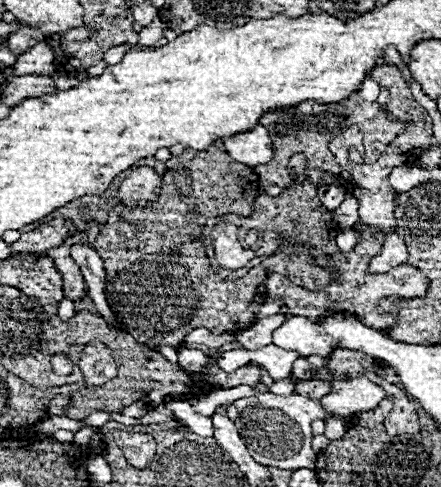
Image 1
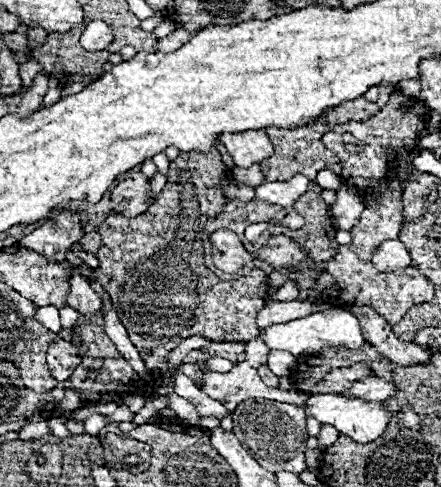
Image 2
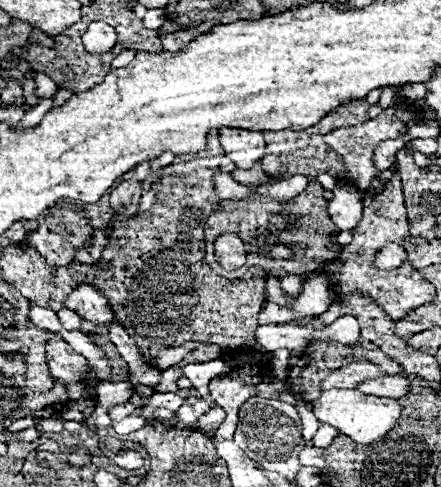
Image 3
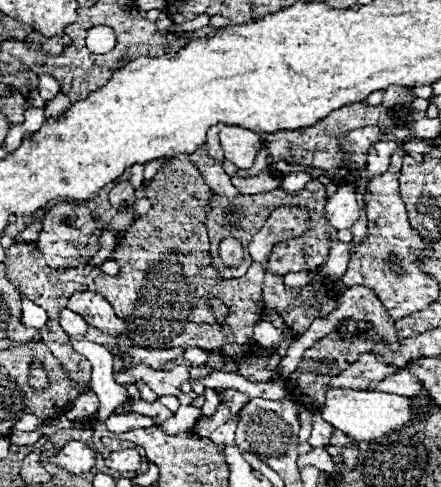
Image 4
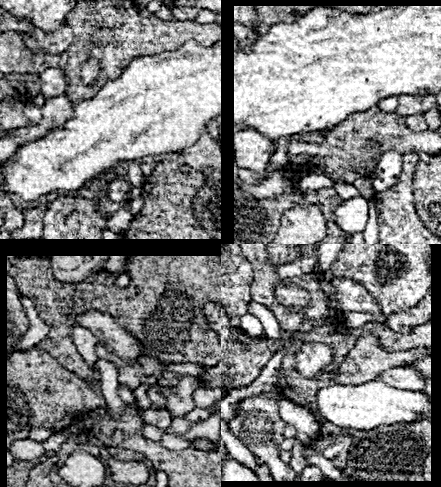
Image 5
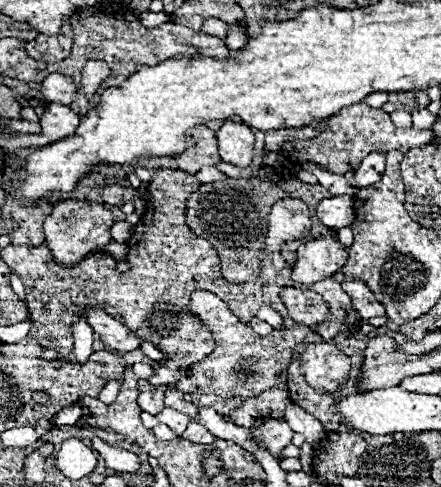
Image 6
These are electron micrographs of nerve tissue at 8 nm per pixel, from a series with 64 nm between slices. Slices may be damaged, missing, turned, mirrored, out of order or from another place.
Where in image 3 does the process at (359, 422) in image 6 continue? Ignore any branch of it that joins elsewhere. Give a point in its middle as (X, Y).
(367, 419)

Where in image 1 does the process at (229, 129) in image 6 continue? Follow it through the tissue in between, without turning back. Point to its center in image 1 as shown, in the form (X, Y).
(254, 148)

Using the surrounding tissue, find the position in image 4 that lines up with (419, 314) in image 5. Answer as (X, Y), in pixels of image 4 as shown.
(430, 320)

